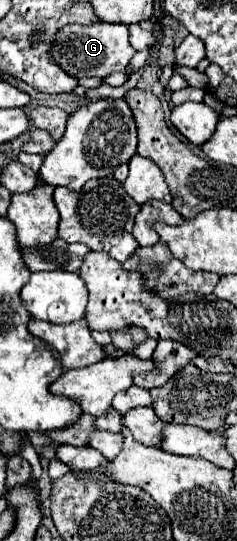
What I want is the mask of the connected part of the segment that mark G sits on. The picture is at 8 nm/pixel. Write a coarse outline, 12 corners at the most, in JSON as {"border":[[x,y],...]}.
{"border":[[64,26],[52,54],[74,78],[124,70],[128,26]]}

